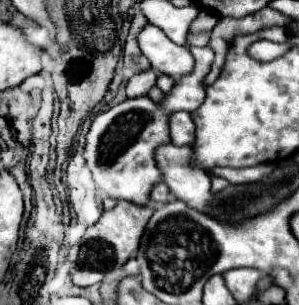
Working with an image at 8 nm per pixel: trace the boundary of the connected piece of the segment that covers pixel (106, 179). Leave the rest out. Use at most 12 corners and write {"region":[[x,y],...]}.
{"region":[[214,54],[162,102],[124,100],[94,116],[86,166],[110,198],[150,200],[170,114],[206,98]]}

